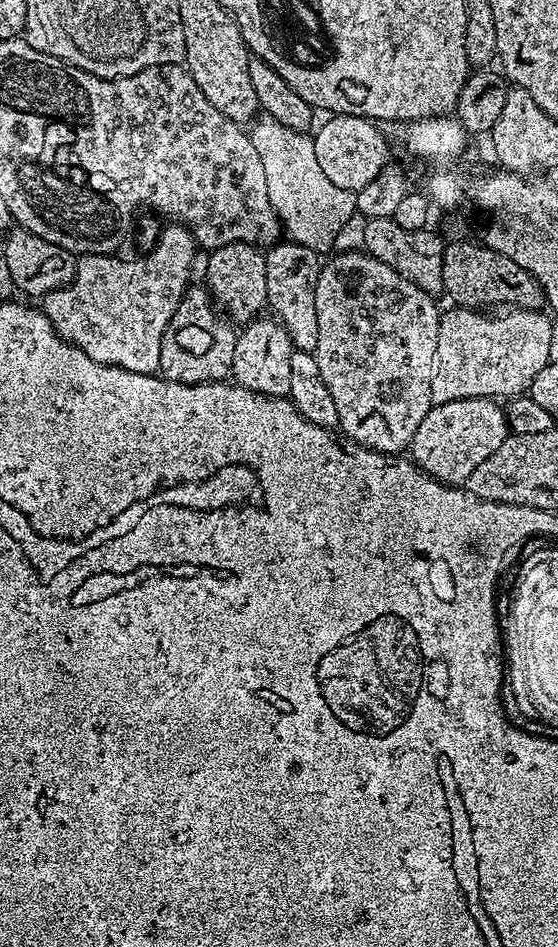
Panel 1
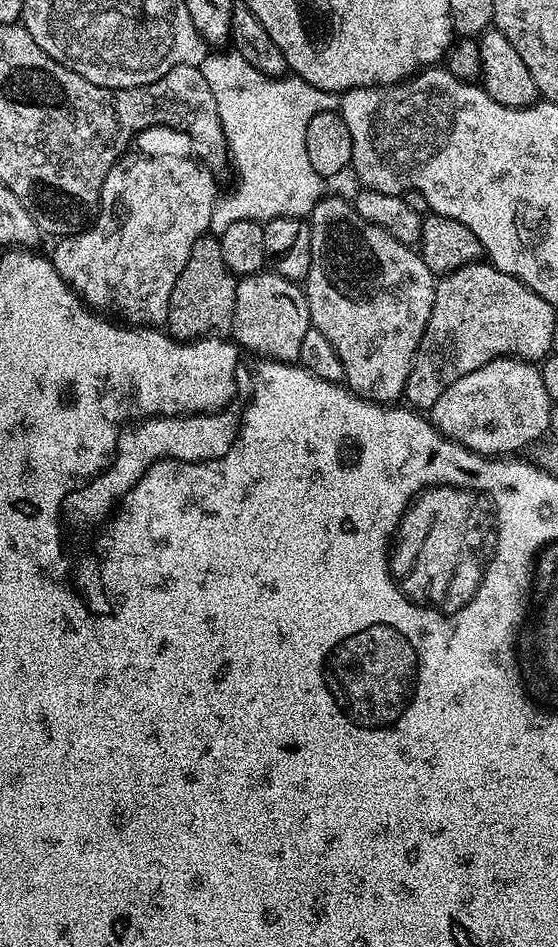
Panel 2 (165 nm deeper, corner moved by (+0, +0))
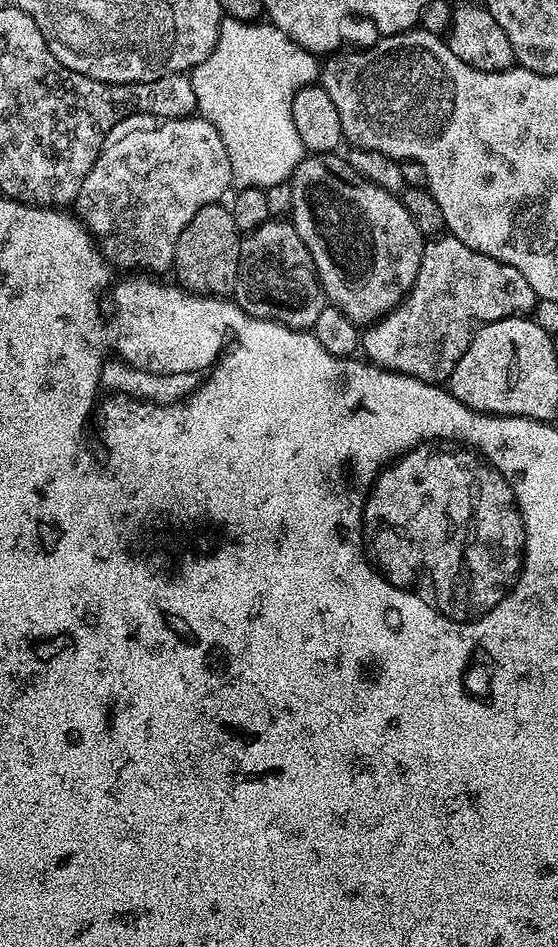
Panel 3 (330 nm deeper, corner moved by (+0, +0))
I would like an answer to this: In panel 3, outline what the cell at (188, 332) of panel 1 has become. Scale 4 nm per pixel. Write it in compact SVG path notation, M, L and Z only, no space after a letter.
M223 203L202 206L202 210L198 210L198 214L194 214L194 218L190 218L182 230L174 250L172 263L180 287L198 296L227 297L238 274L241 239L231 211Z

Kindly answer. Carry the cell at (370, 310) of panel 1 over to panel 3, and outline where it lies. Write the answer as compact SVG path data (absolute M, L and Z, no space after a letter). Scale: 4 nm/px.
M340 154L305 155L297 168L292 171L290 183L293 194L290 219L292 225L298 230L298 238L302 238L302 242L306 242L306 246L310 250L310 258L316 267L315 274L320 279L325 301L331 307L342 310L342 314L346 314L346 318L350 318L357 326L375 324L383 316L393 312L404 301L405 296L408 295L409 290L414 286L414 278L418 278L418 266L422 262L422 254L426 243L424 233L418 230L418 226L414 226L414 218L410 218L410 210L406 210L403 199L397 193L387 192L384 188L379 188L377 184L371 184L369 180L359 176L352 169L352 165L348 163L347 159L343 155L340 156Z

